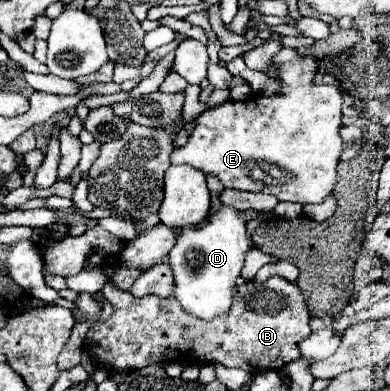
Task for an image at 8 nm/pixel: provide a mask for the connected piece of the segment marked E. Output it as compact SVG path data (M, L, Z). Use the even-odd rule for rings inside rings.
M283 48L277 54L275 66L279 68L279 80L283 82L283 90L279 96L251 96L251 100L245 102L223 102L217 106L207 108L205 112L201 112L195 120L195 128L187 140L187 144L183 148L175 148L171 154L171 164L191 164L197 170L201 170L203 174L211 174L217 176L225 188L235 188L235 190L247 190L247 192L269 192L275 198L279 198L281 202L301 202L301 204L311 204L311 202L323 202L335 186L337 180L337 164L339 164L339 154L343 150L343 142L339 136L339 128L341 128L341 92L335 86L325 86L325 84L313 84L313 76L317 74L317 60L313 58L301 58L293 48Z

